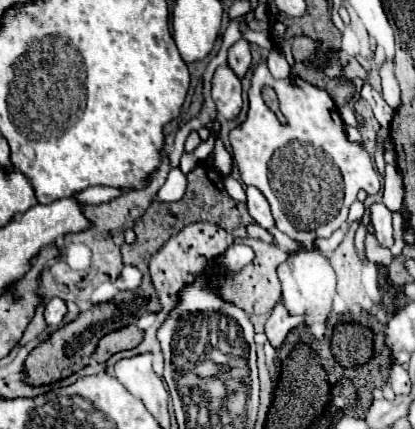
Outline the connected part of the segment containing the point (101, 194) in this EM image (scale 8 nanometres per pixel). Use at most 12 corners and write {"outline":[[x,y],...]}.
{"outline":[[89,187],[77,193],[77,201],[99,205],[121,197],[129,189]]}

